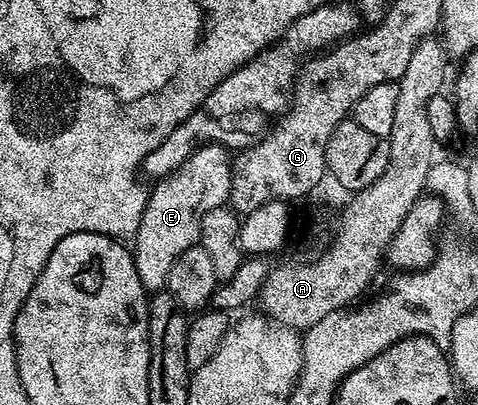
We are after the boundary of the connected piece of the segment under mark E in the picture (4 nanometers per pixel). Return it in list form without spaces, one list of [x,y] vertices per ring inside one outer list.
[[[211,144],[201,146],[180,168],[176,168],[167,178],[157,179],[149,191],[144,216],[140,228],[132,236],[132,253],[140,284],[148,292],[166,290],[168,272],[172,264],[188,248],[199,245],[202,237],[202,221],[212,208],[220,208],[230,201],[232,172],[231,151],[225,146]]]

